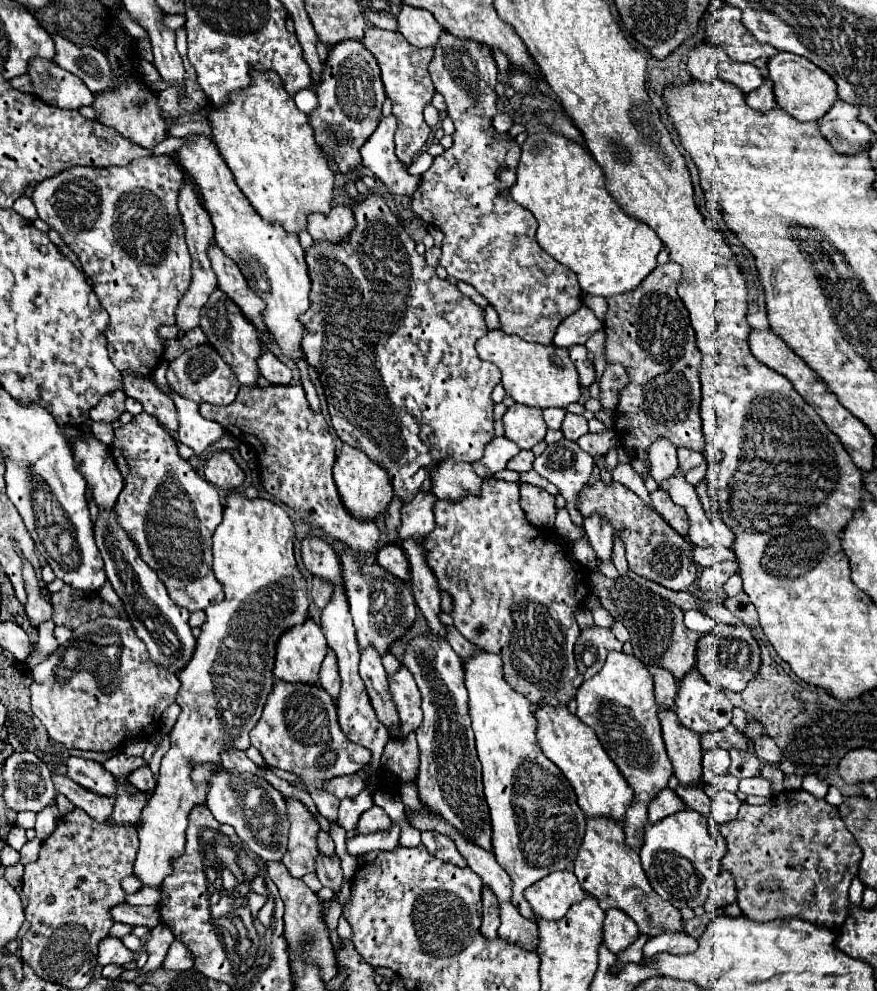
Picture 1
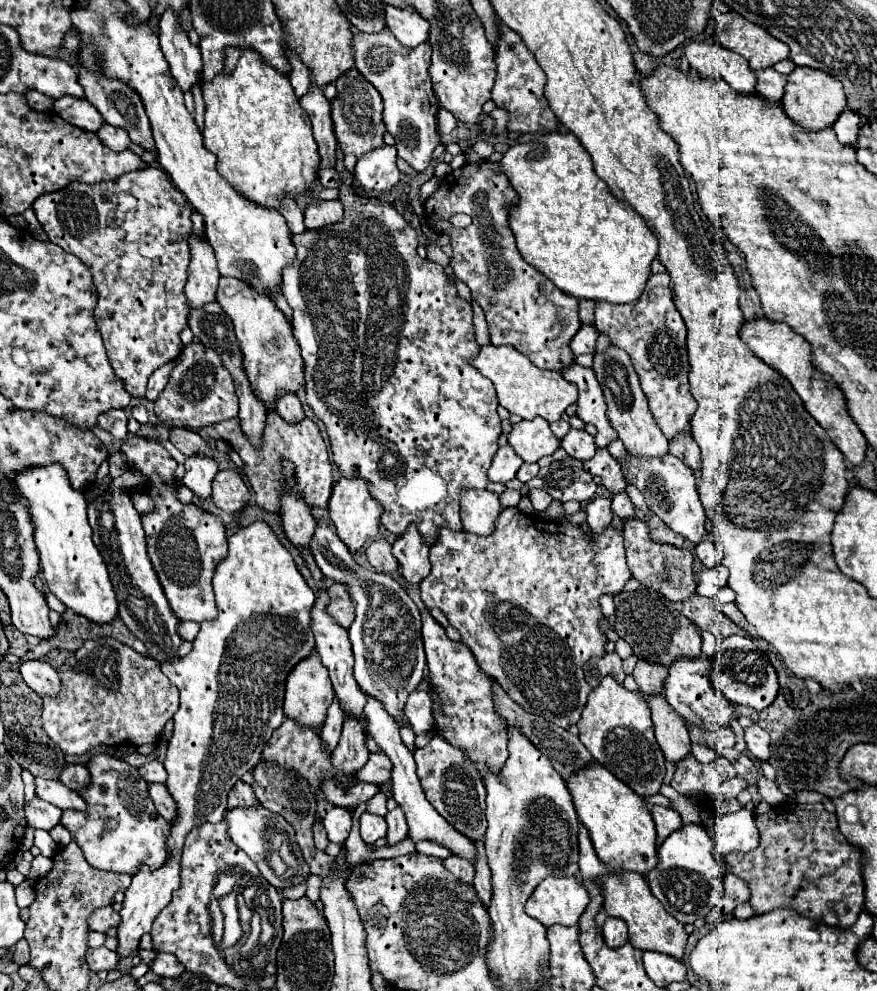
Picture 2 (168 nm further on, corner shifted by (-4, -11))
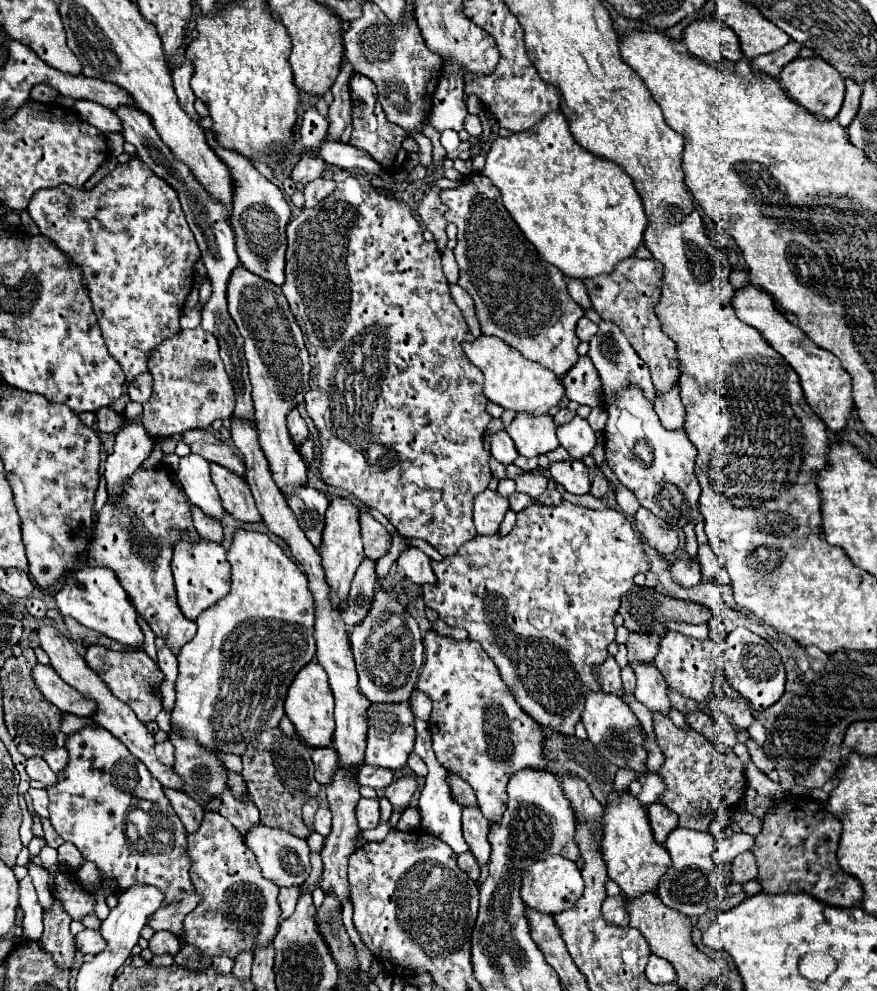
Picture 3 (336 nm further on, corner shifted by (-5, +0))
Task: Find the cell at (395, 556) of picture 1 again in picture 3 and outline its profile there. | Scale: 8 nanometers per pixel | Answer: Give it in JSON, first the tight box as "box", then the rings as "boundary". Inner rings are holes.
{"box":[360,511,392,559],"boundary":[[[360,511],[360,535],[364,541],[364,553],[370,559],[380,559],[388,553],[392,535],[386,531],[382,523],[378,523],[370,513]]]}

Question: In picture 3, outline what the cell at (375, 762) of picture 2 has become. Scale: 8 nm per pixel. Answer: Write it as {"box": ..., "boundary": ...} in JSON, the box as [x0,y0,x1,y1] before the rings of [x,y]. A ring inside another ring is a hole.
{"box":[366,701,416,769],"boundary":[[[410,701],[404,703],[372,703],[368,707],[368,747],[366,747],[366,765],[400,769],[406,765],[408,755],[414,749],[416,729],[412,729],[414,713]],[[378,719],[390,719],[390,725],[378,725]]]}

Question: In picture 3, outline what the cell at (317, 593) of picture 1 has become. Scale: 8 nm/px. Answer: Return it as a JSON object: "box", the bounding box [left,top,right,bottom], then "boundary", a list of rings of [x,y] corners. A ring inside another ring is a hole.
{"box":[342,559,376,629],"boundary":[[[364,559],[354,575],[354,581],[352,581],[352,587],[350,587],[350,595],[348,595],[348,609],[344,609],[342,613],[342,619],[346,623],[348,629],[352,629],[354,625],[358,625],[370,605],[372,605],[372,597],[376,595],[376,573],[374,573],[374,567],[376,563],[372,559]]]}

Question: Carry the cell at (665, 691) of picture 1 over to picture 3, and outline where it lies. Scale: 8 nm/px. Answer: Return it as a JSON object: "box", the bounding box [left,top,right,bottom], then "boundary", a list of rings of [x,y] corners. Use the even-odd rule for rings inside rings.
{"box":[626,633,660,663],"boundary":[[[630,633],[626,641],[628,661],[652,663],[658,653],[658,643],[660,643],[660,635],[656,633]]]}

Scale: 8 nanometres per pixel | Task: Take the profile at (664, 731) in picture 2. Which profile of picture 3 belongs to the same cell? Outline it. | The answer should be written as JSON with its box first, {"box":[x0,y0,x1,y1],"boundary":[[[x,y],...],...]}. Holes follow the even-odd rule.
{"box":[628,661,670,715],"boundary":[[[630,661],[628,663],[632,669],[634,669],[634,675],[636,675],[636,699],[646,705],[648,709],[652,711],[658,711],[662,715],[668,715],[668,709],[670,709],[670,699],[666,695],[666,681],[662,677],[662,673],[656,669],[656,665],[642,665],[642,663],[634,663]]]}

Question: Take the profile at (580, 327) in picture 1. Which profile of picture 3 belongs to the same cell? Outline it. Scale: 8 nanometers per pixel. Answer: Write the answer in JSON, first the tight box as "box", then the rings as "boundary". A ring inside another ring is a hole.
{"box":[576,317,598,341],"boundary":[[[582,317],[582,319],[578,321],[578,325],[576,325],[576,335],[580,337],[580,341],[590,341],[590,339],[596,335],[596,331],[598,331],[598,325],[592,323],[592,321],[586,319],[586,317]]]}

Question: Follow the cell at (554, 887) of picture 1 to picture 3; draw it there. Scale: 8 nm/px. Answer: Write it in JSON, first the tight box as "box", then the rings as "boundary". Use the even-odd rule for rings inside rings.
{"box":[520,855,584,915],"boundary":[[[552,855],[542,861],[536,861],[522,873],[522,887],[520,887],[522,901],[540,913],[554,915],[558,911],[570,909],[578,901],[580,893],[584,893],[584,881],[582,881],[580,869],[574,861],[570,861],[562,855]]]}

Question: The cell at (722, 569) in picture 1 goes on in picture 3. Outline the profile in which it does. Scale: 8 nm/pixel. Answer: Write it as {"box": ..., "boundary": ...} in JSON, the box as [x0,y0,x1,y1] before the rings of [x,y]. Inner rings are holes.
{"box":[698,543,720,579],"boundary":[[[704,543],[704,545],[698,547],[698,563],[700,563],[702,575],[706,579],[716,577],[716,571],[720,567],[720,561],[718,561],[718,557],[716,557],[716,553],[714,553],[714,549],[712,549],[710,543]]]}

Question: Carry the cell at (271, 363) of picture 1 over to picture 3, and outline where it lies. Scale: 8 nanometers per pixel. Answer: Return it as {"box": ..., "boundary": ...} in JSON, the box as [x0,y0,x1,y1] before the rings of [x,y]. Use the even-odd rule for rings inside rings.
{"box":[288,409,308,449],"boundary":[[[294,409],[290,415],[288,415],[288,431],[290,431],[290,439],[294,443],[296,449],[300,449],[300,445],[306,441],[308,437],[308,429],[306,429],[306,423],[304,419],[300,417],[298,409]]]}

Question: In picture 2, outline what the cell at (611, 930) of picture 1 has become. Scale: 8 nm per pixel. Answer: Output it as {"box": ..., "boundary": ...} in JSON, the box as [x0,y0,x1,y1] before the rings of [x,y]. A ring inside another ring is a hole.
{"box":[603,918,629,948],"boundary":[[[607,918],[605,926],[603,926],[603,938],[605,938],[607,946],[621,948],[623,944],[629,942],[627,924],[623,920],[619,920],[619,918]]]}

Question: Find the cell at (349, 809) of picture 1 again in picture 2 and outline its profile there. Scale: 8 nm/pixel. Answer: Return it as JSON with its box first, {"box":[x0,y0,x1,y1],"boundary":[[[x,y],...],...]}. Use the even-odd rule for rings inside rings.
{"box":[323,806,353,844],"boundary":[[[333,806],[325,818],[323,818],[323,826],[327,830],[327,836],[331,842],[339,842],[343,844],[351,832],[351,824],[353,824],[353,812],[347,808],[337,808]]]}

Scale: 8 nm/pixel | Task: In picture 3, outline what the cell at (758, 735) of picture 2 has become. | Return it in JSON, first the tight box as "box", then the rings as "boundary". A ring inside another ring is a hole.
{"box":[710,695,754,729],"boundary":[[[714,695],[710,701],[710,709],[722,711],[730,719],[730,723],[736,725],[738,729],[748,729],[750,723],[754,721],[754,713],[744,697],[728,697],[728,695],[716,697]]]}

